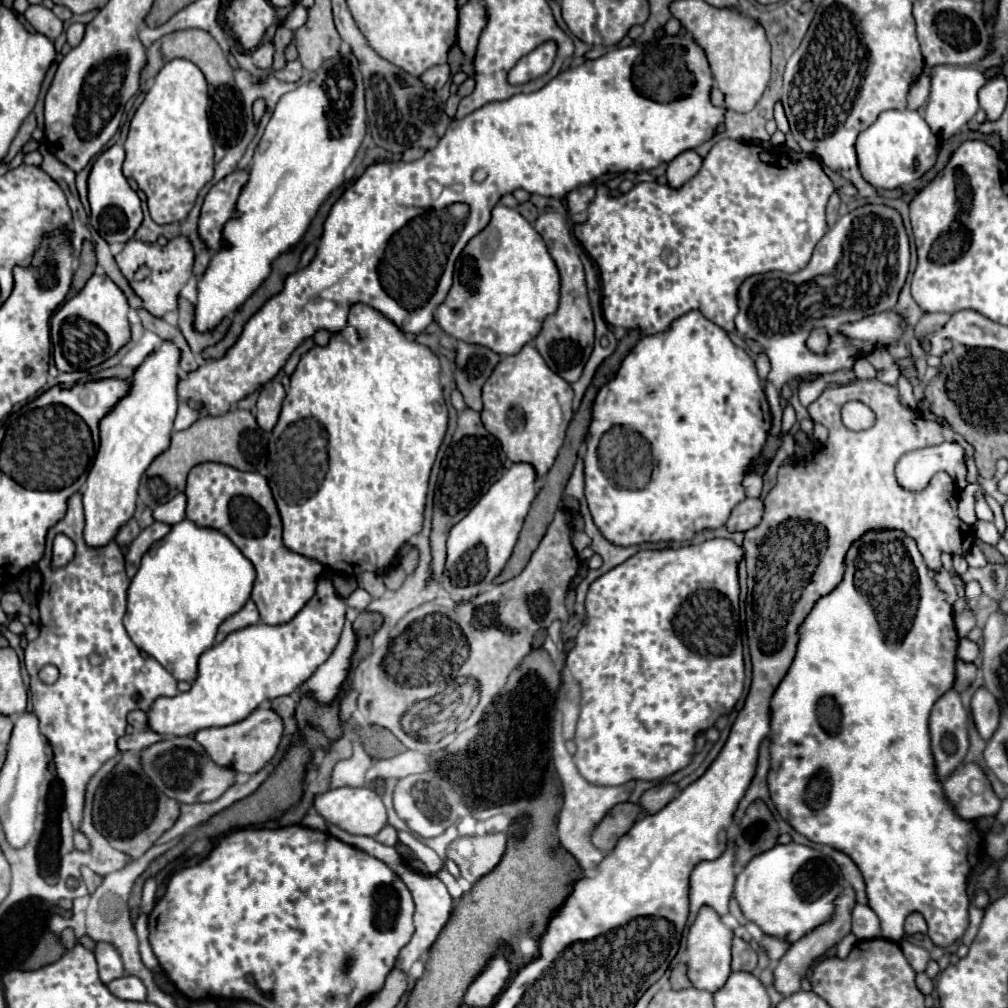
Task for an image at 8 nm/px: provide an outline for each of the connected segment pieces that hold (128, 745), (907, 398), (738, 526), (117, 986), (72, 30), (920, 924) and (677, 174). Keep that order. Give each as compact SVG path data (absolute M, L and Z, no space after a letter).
M146 730L146 732L134 732L134 734L126 734L124 738L120 738L118 742L118 748L122 752L140 752L156 742L164 740L164 736L152 732L152 730Z
M900 376L898 378L898 390L900 390L900 400L906 408L910 410L916 410L916 400L914 400L914 394L912 394L912 384L910 384L910 378L908 376Z
M744 498L730 514L730 520L726 522L728 530L750 530L756 524L760 524L760 518L764 514L764 502L762 498Z
M122 976L122 978L116 978L112 982L108 982L108 990L122 998L122 1000L146 1000L146 988L144 984L140 982L140 978L136 976Z
M80 22L70 24L70 28L66 32L68 34L68 44L78 46L82 42L82 38L84 38L84 30L86 30L86 24L80 24Z
M912 912L908 918L906 918L906 924L904 924L904 930L908 934L916 934L916 932L922 932L926 934L928 932L928 926L926 926L926 920L920 912Z
M684 150L682 154L678 154L668 170L666 170L666 176L668 176L668 182L670 186L682 186L684 182L688 182L702 166L702 158L696 150Z

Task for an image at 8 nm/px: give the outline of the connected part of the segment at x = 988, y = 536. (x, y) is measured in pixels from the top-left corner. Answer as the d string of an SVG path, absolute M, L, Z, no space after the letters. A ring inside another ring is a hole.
M976 522L974 536L986 544L992 544L992 546L996 546L1000 542L1000 532L994 526L994 522Z

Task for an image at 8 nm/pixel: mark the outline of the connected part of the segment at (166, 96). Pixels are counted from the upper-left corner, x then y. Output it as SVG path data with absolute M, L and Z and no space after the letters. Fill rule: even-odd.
M170 60L154 78L152 88L146 92L144 102L138 106L132 122L130 132L124 142L126 160L124 160L124 176L130 176L138 182L140 190L148 196L148 210L156 224L174 224L188 216L192 210L198 192L210 182L212 168L214 168L214 146L210 136L210 126L206 118L208 108L208 86L204 74L196 64L190 60Z

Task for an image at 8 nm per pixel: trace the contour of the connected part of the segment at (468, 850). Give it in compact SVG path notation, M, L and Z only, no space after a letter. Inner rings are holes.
M498 832L480 838L456 838L448 846L446 856L458 864L462 878L474 884L498 866L504 852L506 836Z

